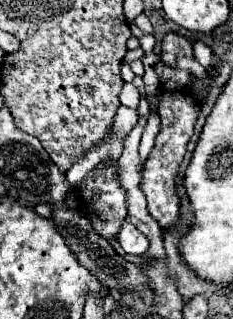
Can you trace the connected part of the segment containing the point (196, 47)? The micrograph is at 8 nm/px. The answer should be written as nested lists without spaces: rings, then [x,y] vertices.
[[[195,42],[193,44],[193,52],[195,52],[195,58],[197,58],[197,62],[201,64],[201,66],[209,66],[211,64],[211,58],[213,58],[213,52],[211,52],[211,48],[205,44],[205,42]]]

